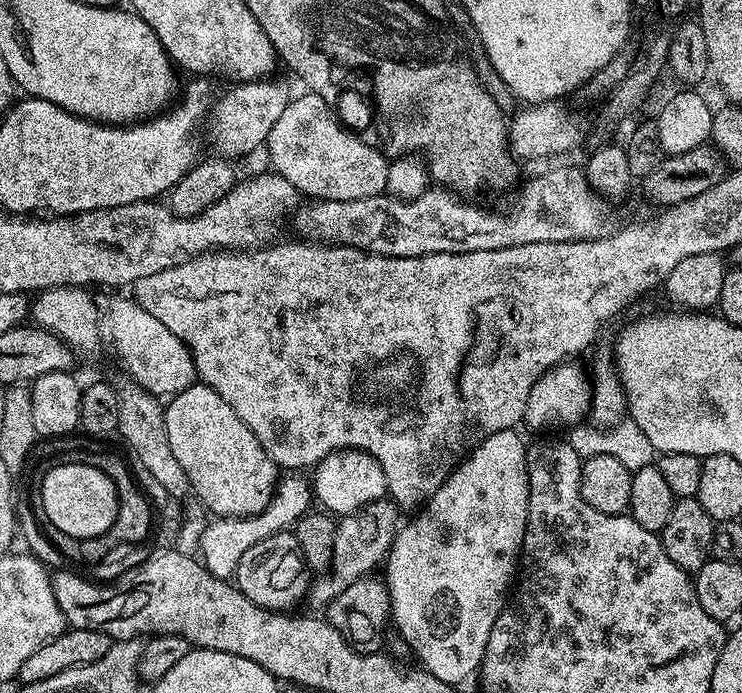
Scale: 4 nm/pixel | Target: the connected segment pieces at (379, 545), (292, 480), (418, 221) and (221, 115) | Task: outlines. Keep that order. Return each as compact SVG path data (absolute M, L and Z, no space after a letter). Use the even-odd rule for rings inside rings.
M385 498L359 508L348 516L339 517L336 533L334 534L334 558L332 567L321 576L315 577L309 583L306 597L314 610L327 609L328 604L342 594L344 590L363 576L371 576L377 571L376 567L385 563L392 543L396 541L398 525L401 523L401 513L391 499Z
M288 474L279 481L272 500L264 509L253 516L226 516L205 523L204 533L200 539L199 559L212 576L221 578L235 577L236 567L242 554L254 546L254 542L262 542L262 538L270 538L279 532L291 529L314 504L313 485L304 474ZM304 476L307 476L304 477ZM213 523L213 524L212 524Z
M580 166L538 173L517 190L504 216L464 200L467 199L463 195L443 186L430 186L413 200L399 200L387 194L353 200L312 200L296 209L294 224L296 220L301 241L341 244L376 256L470 254L474 250L502 250L530 242L601 240L618 228L613 205L592 189Z
M265 78L263 80L246 80L231 85L232 89L224 97L217 99L212 105L210 113L210 125L212 133L208 140L217 157L237 158L236 156L248 156L255 148L263 149L268 143L270 130L274 130L274 122L282 115L282 110L294 95L282 81L277 78Z

